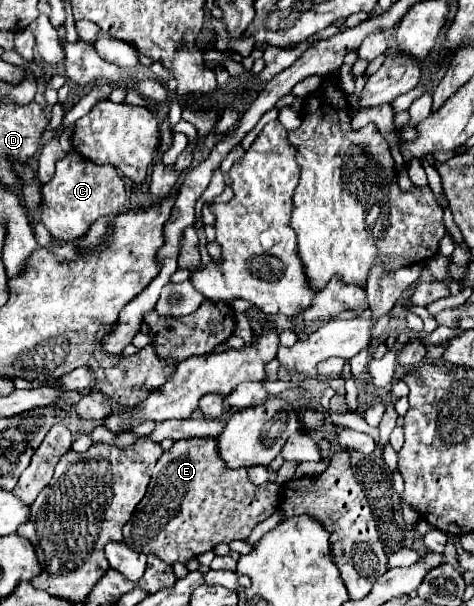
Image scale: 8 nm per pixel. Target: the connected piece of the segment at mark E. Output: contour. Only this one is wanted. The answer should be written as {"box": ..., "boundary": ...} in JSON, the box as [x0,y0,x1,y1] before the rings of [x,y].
{"box":[124,438,280,566],"boundary":[[[216,438],[178,440],[156,462],[152,480],[148,484],[148,492],[134,510],[134,516],[124,526],[124,544],[134,552],[154,554],[170,566],[174,562],[186,564],[190,558],[214,550],[218,542],[230,544],[232,540],[246,540],[258,522],[266,520],[278,510],[278,504],[280,504],[280,486],[274,482],[254,486],[248,480],[246,468],[238,470],[226,468],[222,464],[222,458],[218,456]]]}

